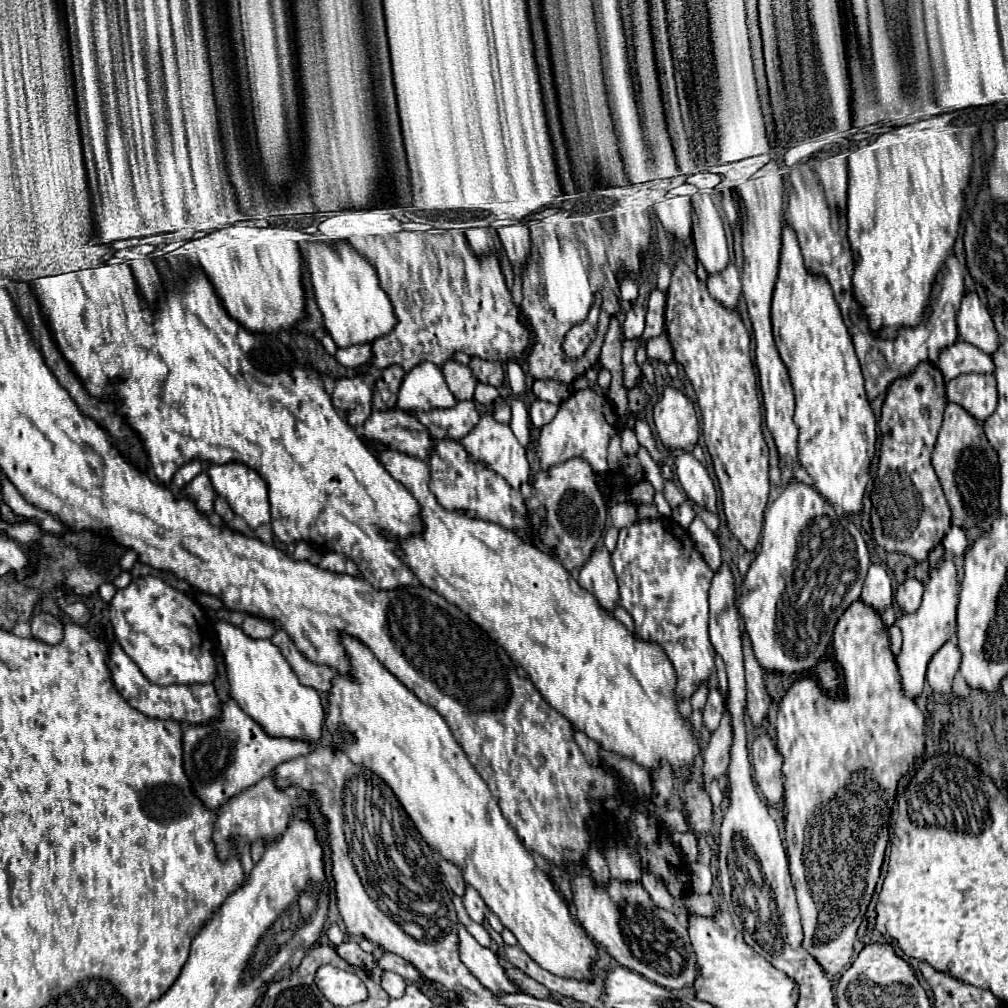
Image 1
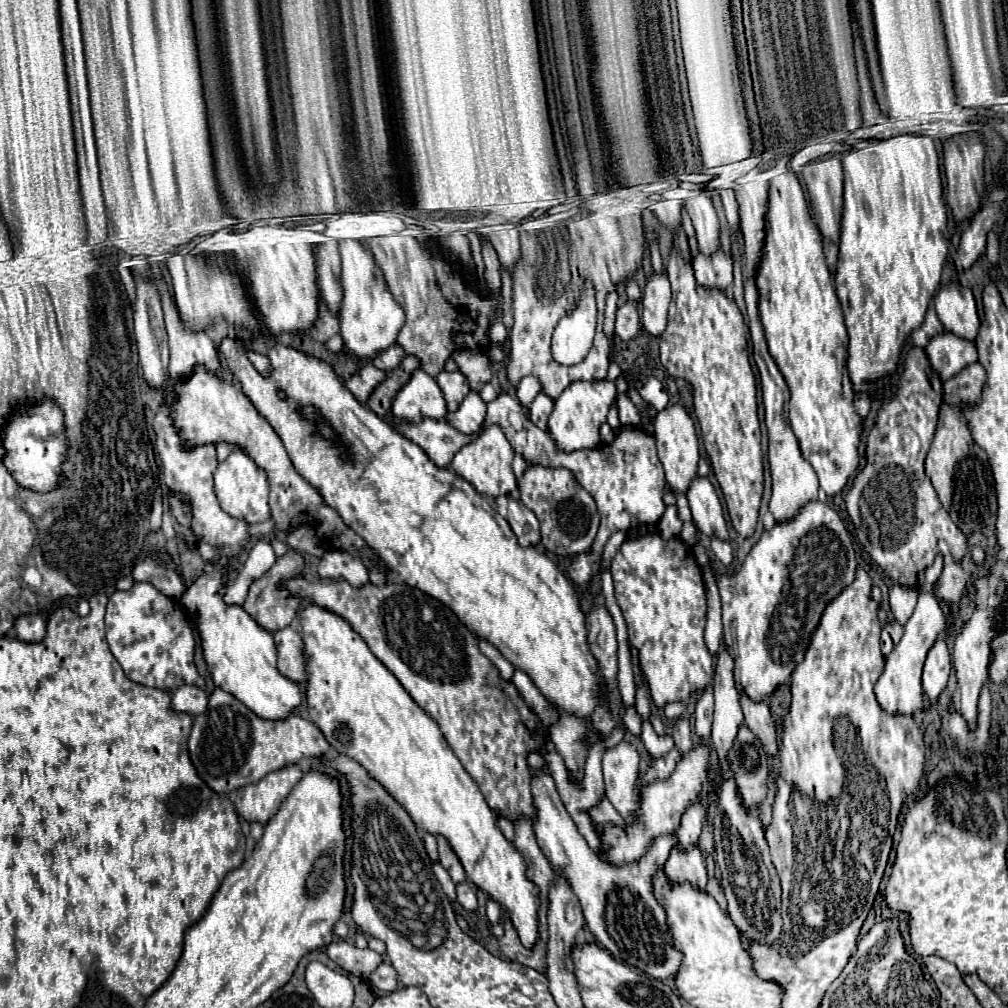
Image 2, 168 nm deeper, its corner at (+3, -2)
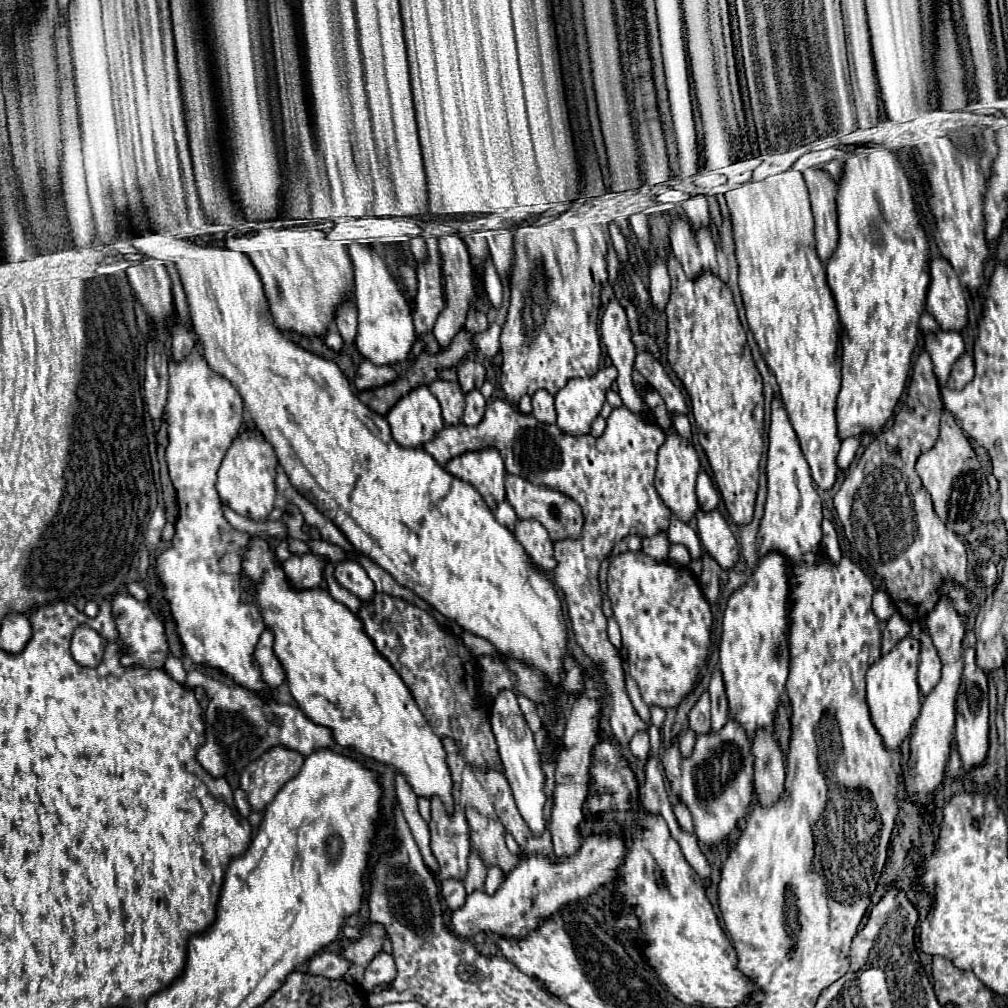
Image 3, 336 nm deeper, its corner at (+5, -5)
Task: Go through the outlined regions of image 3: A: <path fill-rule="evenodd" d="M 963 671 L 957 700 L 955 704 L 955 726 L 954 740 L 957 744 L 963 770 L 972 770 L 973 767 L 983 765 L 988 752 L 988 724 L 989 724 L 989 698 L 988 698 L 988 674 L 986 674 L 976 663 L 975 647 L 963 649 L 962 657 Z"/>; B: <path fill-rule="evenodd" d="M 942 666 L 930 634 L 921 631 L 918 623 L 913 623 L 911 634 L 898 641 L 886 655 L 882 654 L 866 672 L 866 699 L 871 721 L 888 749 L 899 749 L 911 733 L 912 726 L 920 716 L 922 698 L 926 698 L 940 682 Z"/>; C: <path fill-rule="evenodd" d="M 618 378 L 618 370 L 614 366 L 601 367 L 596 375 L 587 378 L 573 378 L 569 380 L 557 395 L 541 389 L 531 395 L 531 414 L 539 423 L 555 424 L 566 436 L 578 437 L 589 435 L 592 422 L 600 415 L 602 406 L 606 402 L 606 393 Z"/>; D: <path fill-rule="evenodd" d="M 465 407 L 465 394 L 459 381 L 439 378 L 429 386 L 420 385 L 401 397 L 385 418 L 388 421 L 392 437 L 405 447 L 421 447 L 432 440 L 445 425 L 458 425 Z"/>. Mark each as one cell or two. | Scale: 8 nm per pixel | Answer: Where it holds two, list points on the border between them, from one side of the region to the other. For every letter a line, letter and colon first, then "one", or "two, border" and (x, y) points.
A: one
B: two, border (911, 633), (918, 639), (920, 646), (916, 679), (922, 697)
C: two, border (554, 396), (554, 410), (555, 424)
D: two, border (429, 386), (429, 390), (440, 405), (441, 416), (445, 424)

